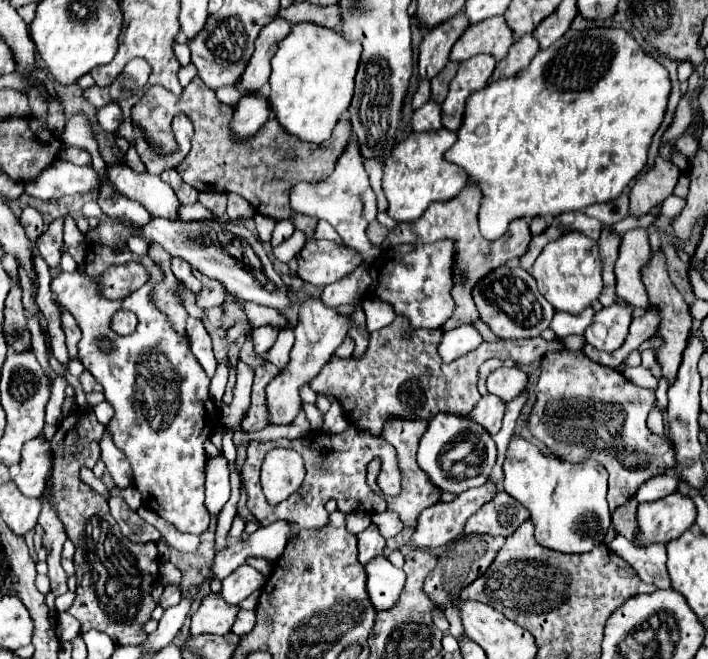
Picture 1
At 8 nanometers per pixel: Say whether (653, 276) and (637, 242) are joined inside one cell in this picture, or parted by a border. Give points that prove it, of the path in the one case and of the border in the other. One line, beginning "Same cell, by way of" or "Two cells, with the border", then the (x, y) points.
Two cells, with the border (649, 305), (649, 296), (645, 291), (641, 271), (644, 271), (644, 268), (649, 264), (649, 259), (652, 259), (652, 253)

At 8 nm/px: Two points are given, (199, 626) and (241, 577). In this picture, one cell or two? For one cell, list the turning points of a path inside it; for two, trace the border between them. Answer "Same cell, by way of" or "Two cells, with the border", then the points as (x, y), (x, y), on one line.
Two cells, with the border (221, 592), (221, 597), (224, 597), (224, 600), (226, 602), (229, 602), (229, 605), (240, 605)

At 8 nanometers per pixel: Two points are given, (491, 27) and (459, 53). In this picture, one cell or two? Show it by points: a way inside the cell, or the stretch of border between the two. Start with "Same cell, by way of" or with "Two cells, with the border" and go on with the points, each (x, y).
Same cell, by way of (476, 43)

